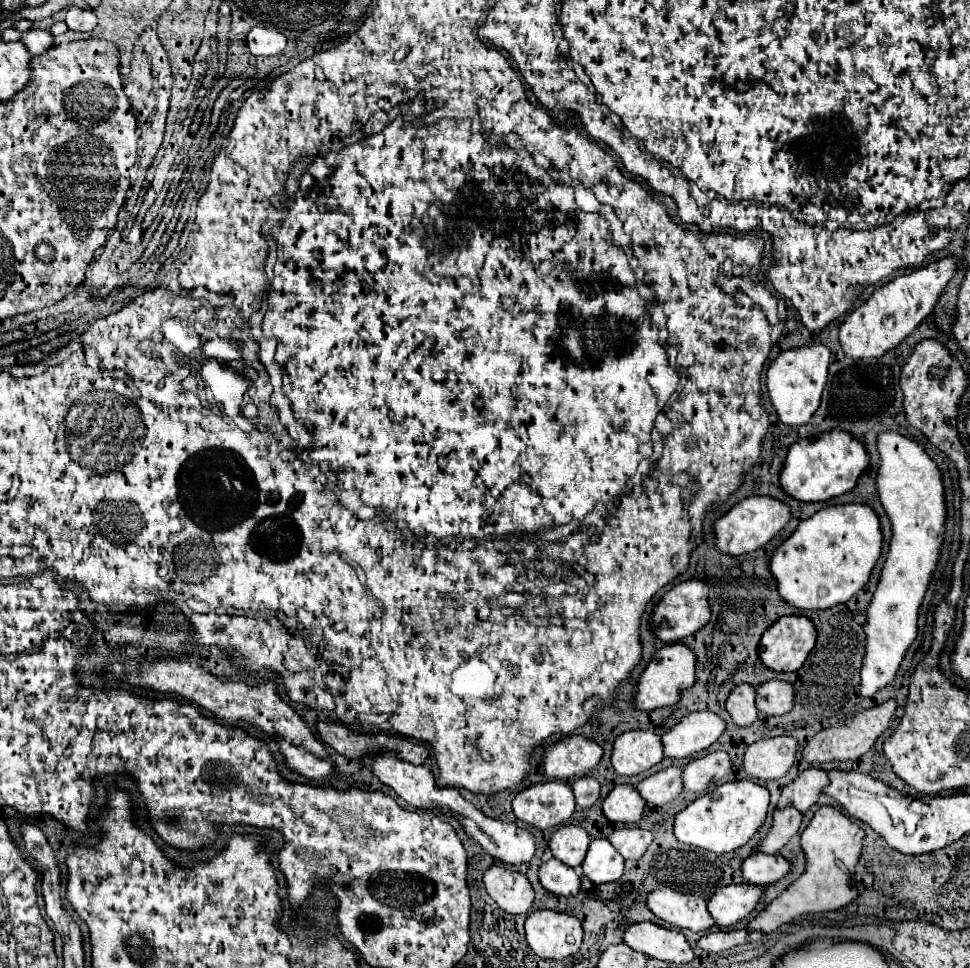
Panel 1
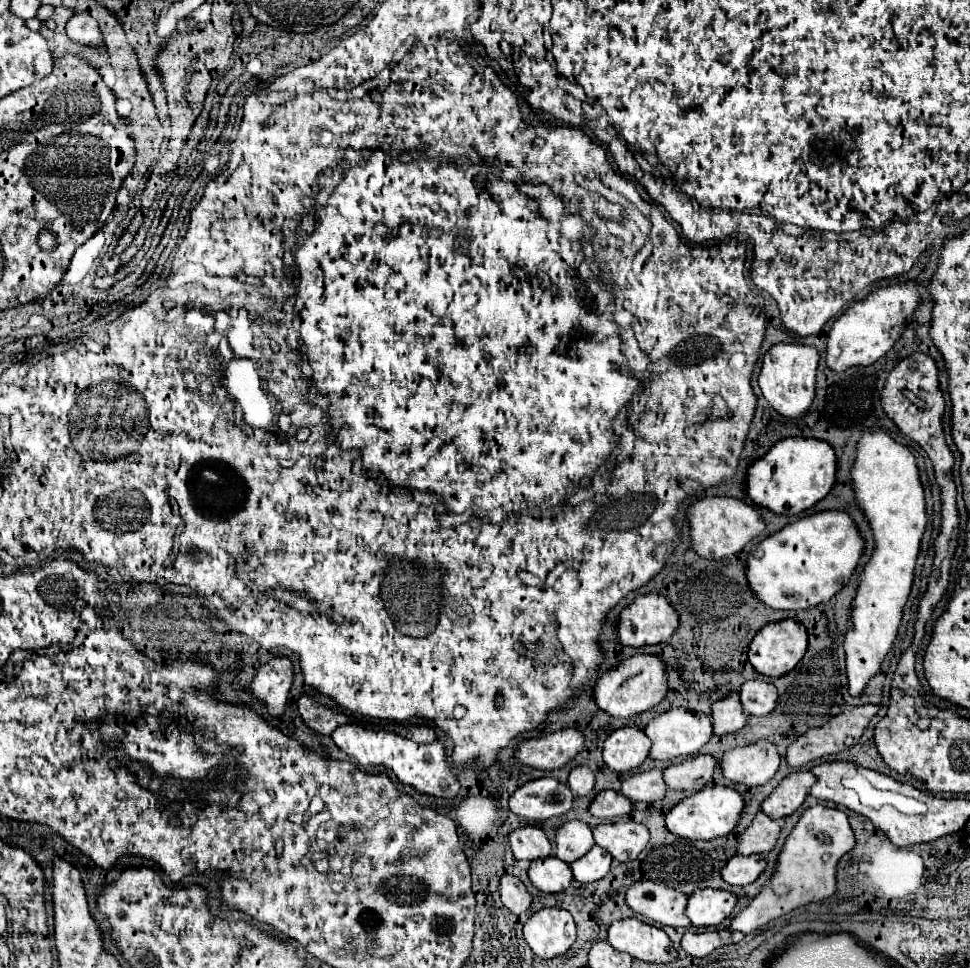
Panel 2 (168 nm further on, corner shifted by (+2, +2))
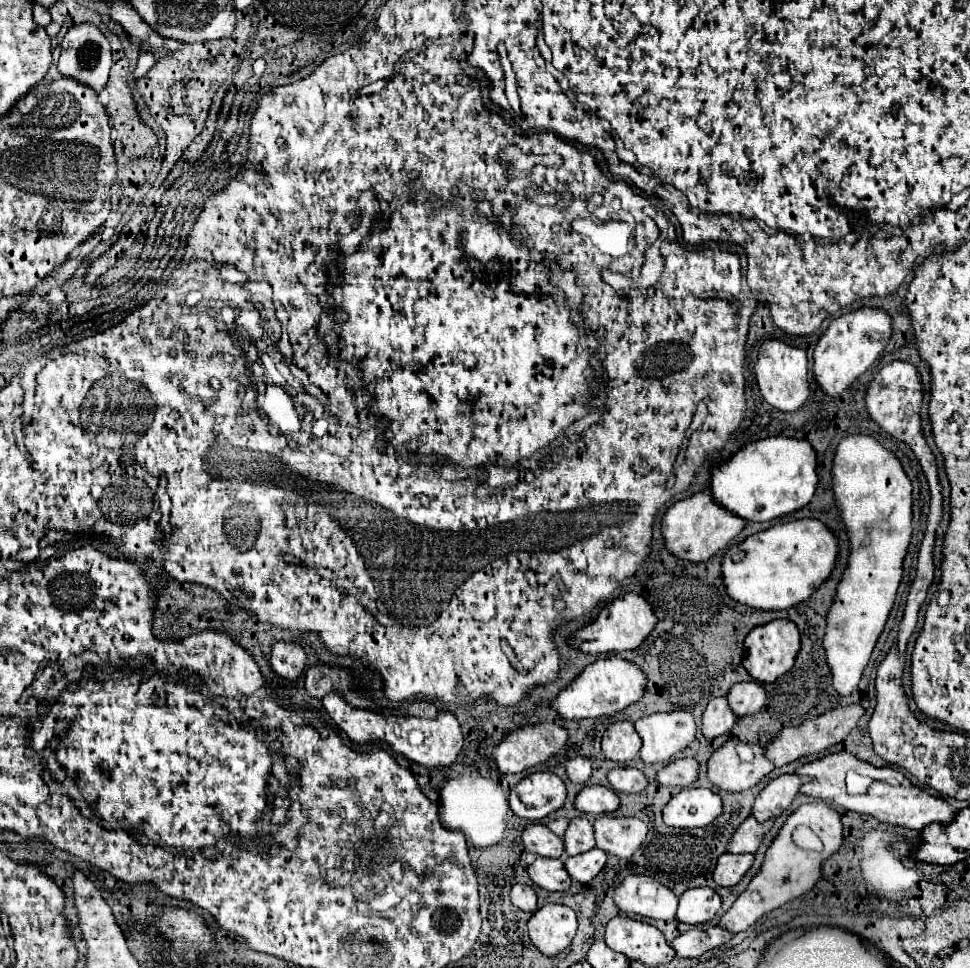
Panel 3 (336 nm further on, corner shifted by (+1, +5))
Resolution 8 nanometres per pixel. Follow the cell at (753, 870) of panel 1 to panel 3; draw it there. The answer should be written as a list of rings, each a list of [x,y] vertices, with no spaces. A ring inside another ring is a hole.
[[[725,853],[719,857],[717,867],[713,871],[713,879],[717,885],[721,887],[733,887],[737,885],[743,875],[751,869],[755,855],[751,853],[743,853],[743,855],[733,855],[733,853]]]

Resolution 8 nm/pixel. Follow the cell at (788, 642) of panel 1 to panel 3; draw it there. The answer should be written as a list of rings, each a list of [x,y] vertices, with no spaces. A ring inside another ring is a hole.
[[[789,619],[771,621],[771,623],[755,627],[755,631],[751,631],[751,635],[747,635],[747,641],[745,641],[747,655],[743,659],[743,665],[753,675],[755,681],[773,683],[777,677],[781,677],[783,673],[787,673],[793,667],[799,647],[801,647],[801,637],[799,637],[799,629],[793,621],[789,621]]]

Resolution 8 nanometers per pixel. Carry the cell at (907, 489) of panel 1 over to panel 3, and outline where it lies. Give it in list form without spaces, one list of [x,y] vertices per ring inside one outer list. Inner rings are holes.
[[[851,435],[839,443],[835,453],[833,491],[847,525],[851,555],[847,561],[847,571],[843,573],[843,579],[837,587],[835,603],[831,605],[831,617],[827,617],[823,647],[827,651],[827,661],[833,673],[833,685],[837,693],[851,695],[863,677],[863,671],[871,659],[871,651],[875,649],[879,635],[885,629],[903,577],[903,561],[913,535],[913,485],[893,451],[889,451],[869,435]]]

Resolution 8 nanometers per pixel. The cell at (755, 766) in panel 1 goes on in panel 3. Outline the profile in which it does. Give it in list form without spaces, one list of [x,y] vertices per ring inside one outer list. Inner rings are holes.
[[[735,739],[723,743],[707,763],[709,781],[717,789],[733,793],[755,787],[773,769],[775,765],[765,757],[765,749],[761,745],[743,745]],[[741,751],[751,751],[751,755],[745,759],[745,753]]]

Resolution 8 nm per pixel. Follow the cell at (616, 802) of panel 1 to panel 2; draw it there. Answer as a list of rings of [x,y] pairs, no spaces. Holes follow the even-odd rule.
[[[602,790],[594,796],[588,806],[588,812],[596,818],[614,818],[614,816],[628,816],[632,812],[630,800],[614,790]]]

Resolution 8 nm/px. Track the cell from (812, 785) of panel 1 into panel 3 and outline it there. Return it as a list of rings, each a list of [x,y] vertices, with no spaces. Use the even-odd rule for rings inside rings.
[[[797,773],[781,775],[769,781],[769,785],[759,793],[759,797],[753,803],[753,817],[759,821],[779,817],[783,811],[791,807],[801,785],[803,785],[803,779]]]

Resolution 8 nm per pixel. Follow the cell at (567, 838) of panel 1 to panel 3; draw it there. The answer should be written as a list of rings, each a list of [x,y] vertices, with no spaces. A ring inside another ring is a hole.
[[[585,817],[571,819],[571,823],[563,835],[563,843],[565,843],[565,853],[561,859],[567,859],[567,857],[593,849],[595,837],[593,837],[593,825],[589,823],[589,819],[585,819]]]

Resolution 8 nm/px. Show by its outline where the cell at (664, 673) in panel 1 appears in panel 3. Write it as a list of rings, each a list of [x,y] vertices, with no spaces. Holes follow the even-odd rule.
[[[607,657],[587,665],[585,671],[553,699],[551,707],[563,719],[605,717],[623,711],[631,703],[637,703],[645,695],[645,689],[647,689],[647,675],[635,663],[619,657]]]

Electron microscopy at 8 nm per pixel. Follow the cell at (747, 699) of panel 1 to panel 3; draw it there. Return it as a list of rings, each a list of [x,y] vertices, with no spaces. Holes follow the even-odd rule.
[[[717,697],[717,699],[711,699],[711,703],[703,713],[701,731],[705,737],[715,739],[719,735],[729,733],[735,723],[737,723],[737,715],[731,711],[727,697]]]

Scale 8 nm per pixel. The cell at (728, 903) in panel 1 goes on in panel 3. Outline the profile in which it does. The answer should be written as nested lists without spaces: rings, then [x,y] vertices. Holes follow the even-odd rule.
[[[695,887],[687,889],[679,897],[677,919],[689,925],[709,923],[715,913],[721,909],[721,897],[711,887]]]

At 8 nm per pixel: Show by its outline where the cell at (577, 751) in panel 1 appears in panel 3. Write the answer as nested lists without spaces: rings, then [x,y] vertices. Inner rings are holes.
[[[557,723],[527,725],[509,733],[495,747],[493,757],[501,773],[521,773],[551,759],[567,743],[567,737],[569,731]]]

